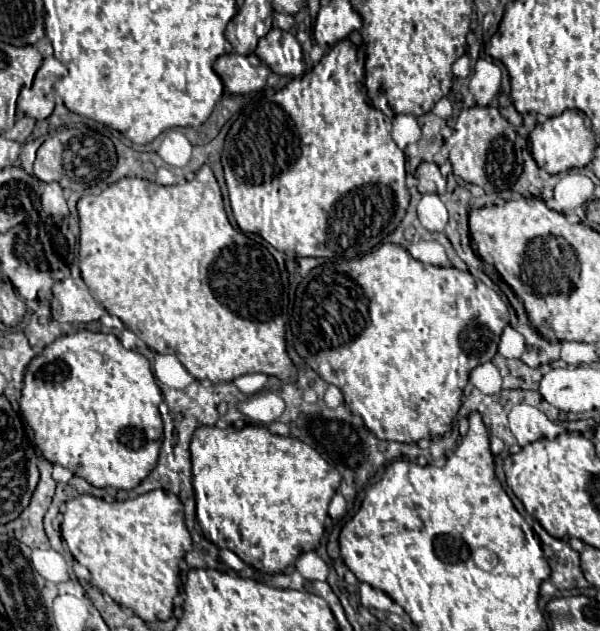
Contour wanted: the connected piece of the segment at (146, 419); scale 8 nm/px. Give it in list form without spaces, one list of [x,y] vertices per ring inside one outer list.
[[[81,330],[57,338],[29,362],[19,411],[33,428],[35,442],[49,462],[69,468],[91,486],[133,490],[157,466],[163,442],[163,420],[159,414],[161,400],[163,394],[151,372],[151,364],[143,354],[123,348],[115,334]]]

